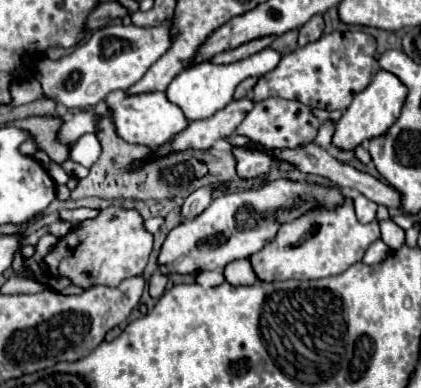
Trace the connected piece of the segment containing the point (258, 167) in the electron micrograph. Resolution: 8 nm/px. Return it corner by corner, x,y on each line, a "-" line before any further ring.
233,148
237,158
237,174
239,178
255,178
263,176
271,170
275,162
281,164
281,170
291,170
291,164
283,164
283,160
271,160
271,156
263,156
261,152
247,152
245,148

